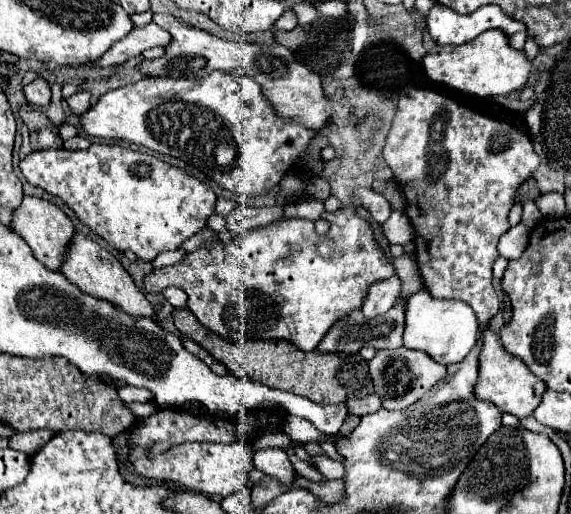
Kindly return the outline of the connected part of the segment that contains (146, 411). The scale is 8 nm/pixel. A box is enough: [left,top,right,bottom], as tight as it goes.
[126,403,156,417]

